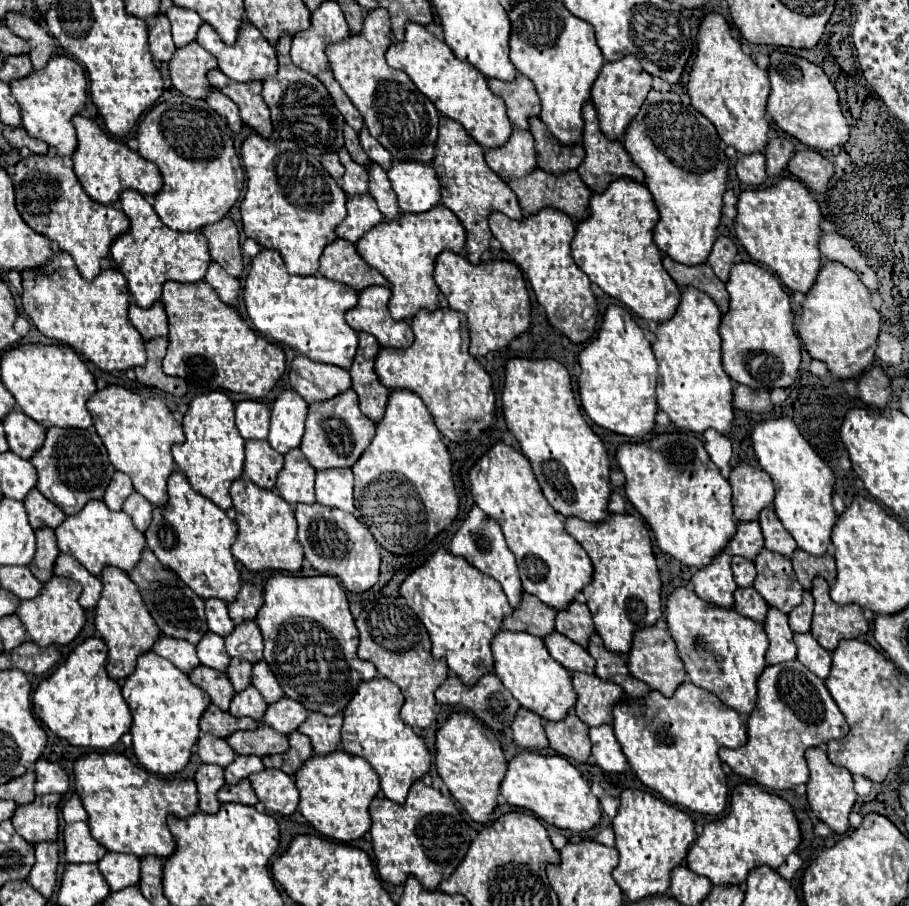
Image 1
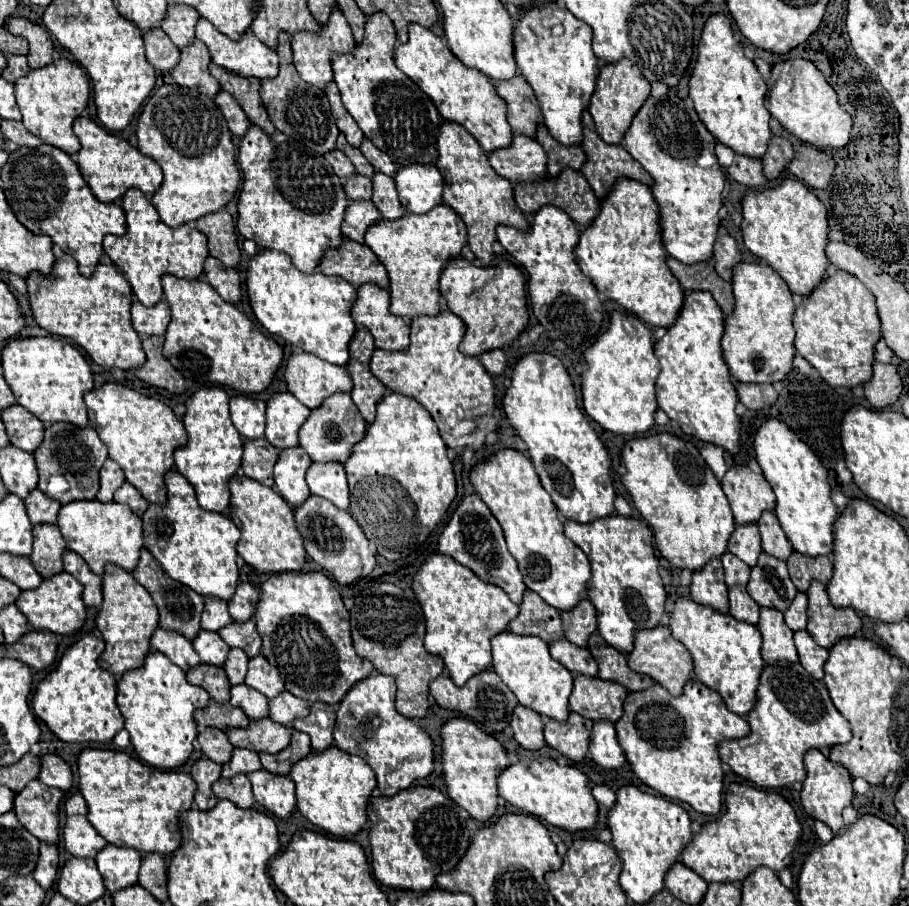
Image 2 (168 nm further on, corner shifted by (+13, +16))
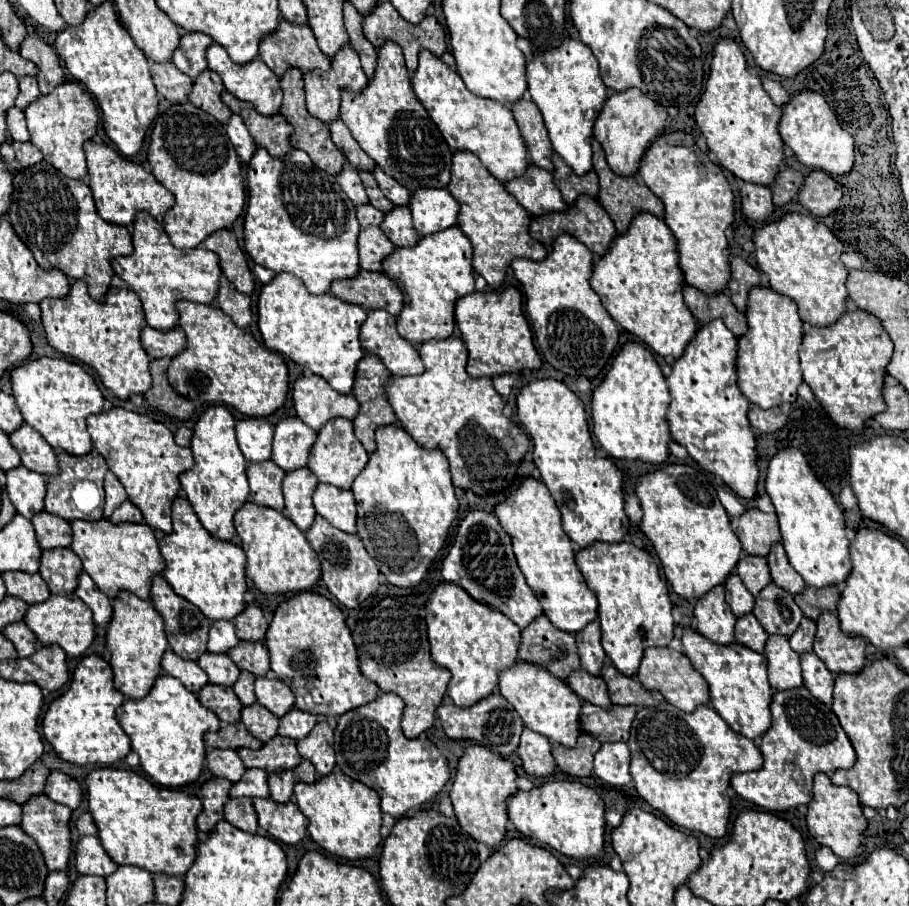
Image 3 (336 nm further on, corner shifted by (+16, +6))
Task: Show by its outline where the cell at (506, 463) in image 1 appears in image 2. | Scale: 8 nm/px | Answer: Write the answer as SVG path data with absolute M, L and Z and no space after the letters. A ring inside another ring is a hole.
M501 450L497 456L471 470L471 482L499 520L509 552L519 562L525 586L537 592L549 606L557 610L573 610L579 600L587 596L587 582L591 580L591 566L583 550L579 550L563 534L563 516L553 504L551 496L541 486L529 456L517 450Z

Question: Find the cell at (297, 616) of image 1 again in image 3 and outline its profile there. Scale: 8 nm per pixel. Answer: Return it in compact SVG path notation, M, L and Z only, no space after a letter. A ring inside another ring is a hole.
M298 592L290 598L286 598L284 602L280 602L274 610L268 634L266 634L266 648L270 652L270 668L276 674L276 678L280 678L282 682L286 682L286 686L290 686L296 702L294 706L316 714L316 716L340 716L352 708L358 708L362 704L372 702L378 696L378 686L374 682L370 682L368 678L362 676L360 668L358 668L358 654L356 654L356 646L352 642L350 630L344 622L344 614L342 610L328 600L322 594L316 592Z

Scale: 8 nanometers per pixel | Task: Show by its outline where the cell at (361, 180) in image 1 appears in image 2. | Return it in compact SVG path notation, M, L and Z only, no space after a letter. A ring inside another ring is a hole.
M355 174L351 180L345 180L345 192L349 200L371 200L373 196L371 180L367 176Z

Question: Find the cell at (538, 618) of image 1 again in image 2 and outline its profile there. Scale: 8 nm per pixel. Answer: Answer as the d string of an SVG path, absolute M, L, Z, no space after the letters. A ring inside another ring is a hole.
M527 590L523 604L519 606L519 616L511 620L509 630L521 636L537 636L545 642L555 642L563 638L561 612L543 604L535 592Z

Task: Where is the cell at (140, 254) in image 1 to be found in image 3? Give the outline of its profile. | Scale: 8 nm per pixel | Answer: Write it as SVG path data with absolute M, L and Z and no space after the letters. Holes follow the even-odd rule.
M138 212L132 224L132 244L134 252L130 256L118 256L112 260L114 272L132 288L142 302L146 324L158 330L168 330L178 324L178 312L174 308L176 300L192 300L210 304L216 298L220 266L218 256L204 248L180 250L170 244L168 234L156 218L146 212Z

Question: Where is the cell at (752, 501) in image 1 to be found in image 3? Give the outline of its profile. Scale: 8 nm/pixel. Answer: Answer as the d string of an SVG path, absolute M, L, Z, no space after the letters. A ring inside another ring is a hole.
M748 508L740 516L732 518L732 530L748 554L766 556L770 546L780 540L776 514L766 514L758 508Z

